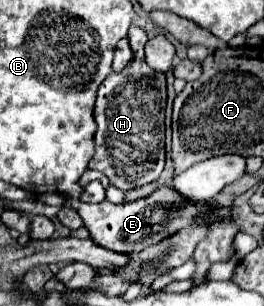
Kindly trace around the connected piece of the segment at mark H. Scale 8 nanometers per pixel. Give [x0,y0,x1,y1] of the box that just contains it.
[88,25,166,191]

